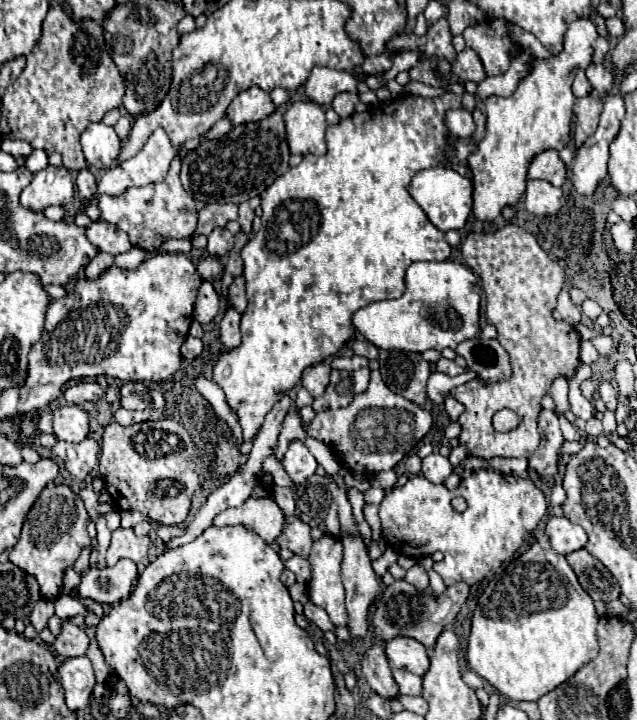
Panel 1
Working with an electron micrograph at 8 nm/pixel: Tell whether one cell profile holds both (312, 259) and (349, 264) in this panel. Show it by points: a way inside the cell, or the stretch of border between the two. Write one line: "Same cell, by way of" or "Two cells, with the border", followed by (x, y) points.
Same cell, by way of (349, 265)

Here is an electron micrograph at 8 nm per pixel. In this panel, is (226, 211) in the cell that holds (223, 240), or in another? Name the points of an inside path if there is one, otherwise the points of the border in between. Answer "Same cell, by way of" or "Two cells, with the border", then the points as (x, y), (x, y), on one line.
Two cells, with the border (208, 237), (215, 227), (225, 227)

